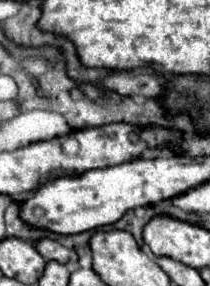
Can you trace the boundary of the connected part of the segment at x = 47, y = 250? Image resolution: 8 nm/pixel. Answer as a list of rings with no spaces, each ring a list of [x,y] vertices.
[[[50,238],[38,240],[36,242],[36,250],[42,254],[42,258],[46,262],[54,260],[54,262],[60,262],[60,264],[68,264],[68,262],[76,262],[78,260],[78,254],[74,250],[68,250],[66,246],[62,246],[60,242],[50,240]]]

